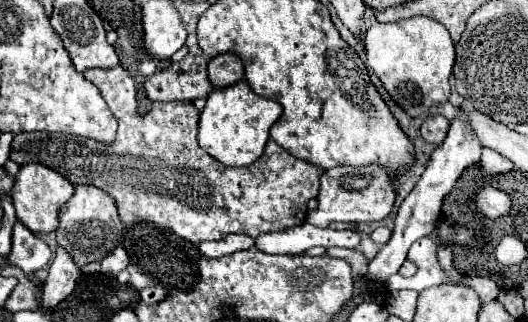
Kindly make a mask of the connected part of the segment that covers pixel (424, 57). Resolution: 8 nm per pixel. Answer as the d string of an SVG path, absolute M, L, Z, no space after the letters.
M414 17L414 19L406 19L406 21L396 21L396 23L376 23L364 33L362 43L366 49L368 65L374 69L374 73L382 81L388 95L396 101L396 105L408 117L426 117L430 107L438 107L448 101L450 73L452 73L452 65L454 65L454 43L452 43L446 27L442 27L438 21L426 19L426 17Z

